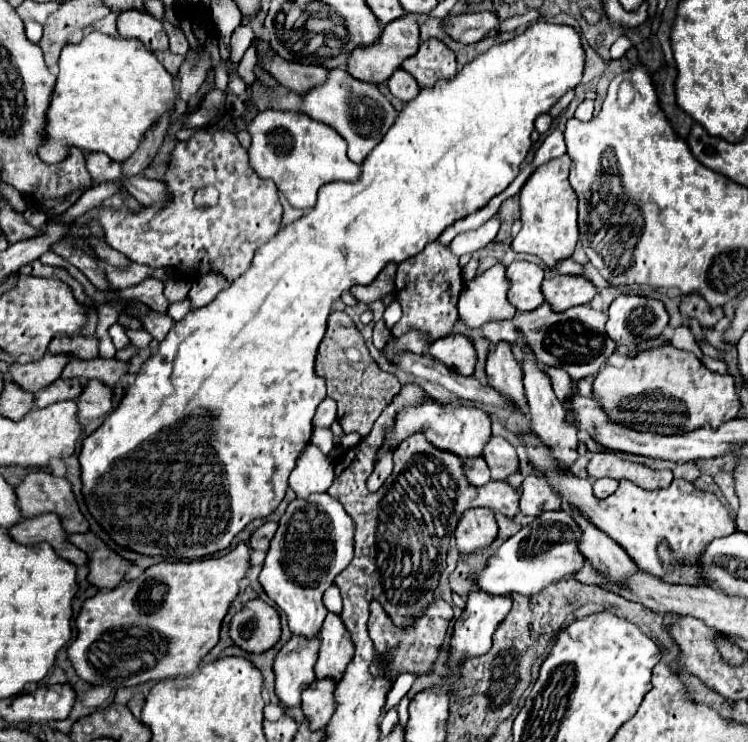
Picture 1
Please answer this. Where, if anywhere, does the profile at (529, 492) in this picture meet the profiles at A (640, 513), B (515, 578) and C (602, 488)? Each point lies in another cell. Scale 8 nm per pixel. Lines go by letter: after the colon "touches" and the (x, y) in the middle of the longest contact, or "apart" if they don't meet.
A: touches (554, 491)
B: touches (548, 510)
C: apart

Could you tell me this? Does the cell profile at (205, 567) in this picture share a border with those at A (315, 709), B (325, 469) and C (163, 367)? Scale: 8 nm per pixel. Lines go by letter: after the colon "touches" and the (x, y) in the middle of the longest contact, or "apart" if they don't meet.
A: apart
B: apart
C: touches (188, 559)

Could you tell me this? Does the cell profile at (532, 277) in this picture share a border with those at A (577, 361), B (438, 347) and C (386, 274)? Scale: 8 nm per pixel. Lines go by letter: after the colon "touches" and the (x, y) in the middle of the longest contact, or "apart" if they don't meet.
A: touches (532, 309)
B: apart
C: apart

